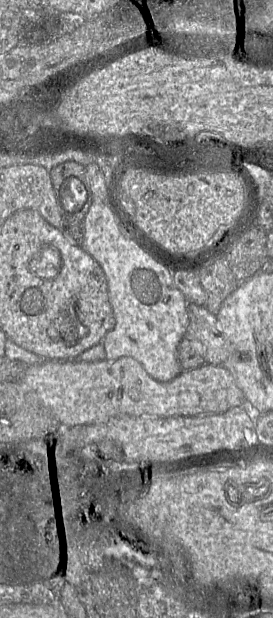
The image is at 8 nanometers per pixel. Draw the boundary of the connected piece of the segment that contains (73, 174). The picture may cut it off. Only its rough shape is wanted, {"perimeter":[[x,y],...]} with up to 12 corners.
{"perimeter":[[85,166],[50,177],[63,218],[84,219],[93,201]]}

